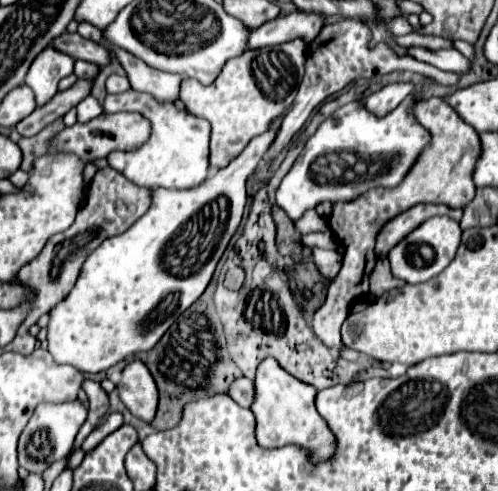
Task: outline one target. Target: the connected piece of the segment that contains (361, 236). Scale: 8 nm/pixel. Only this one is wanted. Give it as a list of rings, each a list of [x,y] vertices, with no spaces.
[[[438,97],[420,99],[414,105],[414,115],[418,123],[422,123],[432,133],[432,143],[420,155],[416,167],[410,169],[400,187],[378,187],[350,203],[338,203],[334,205],[332,217],[328,219],[332,233],[344,245],[344,265],[340,273],[330,281],[326,303],[314,313],[314,333],[326,347],[334,351],[340,351],[344,347],[340,339],[340,327],[350,315],[352,303],[360,299],[364,293],[370,293],[368,279],[376,265],[374,245],[382,227],[402,211],[408,211],[410,207],[420,203],[442,203],[454,209],[464,209],[474,199],[476,187],[472,181],[472,173],[482,153],[482,143],[476,129],[462,121],[462,117],[444,99]]]

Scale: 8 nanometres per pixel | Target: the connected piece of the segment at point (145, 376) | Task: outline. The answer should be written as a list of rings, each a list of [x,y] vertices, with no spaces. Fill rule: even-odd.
[[[134,359],[126,365],[126,369],[122,371],[122,381],[118,383],[116,391],[134,417],[152,423],[158,411],[160,395],[150,369],[140,359]]]

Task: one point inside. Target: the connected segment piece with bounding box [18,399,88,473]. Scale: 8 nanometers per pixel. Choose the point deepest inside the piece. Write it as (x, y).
(62, 421)

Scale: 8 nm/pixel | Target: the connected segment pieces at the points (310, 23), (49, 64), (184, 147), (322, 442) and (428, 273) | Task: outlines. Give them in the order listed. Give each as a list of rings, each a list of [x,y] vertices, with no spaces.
[[[294,11],[290,15],[280,15],[278,19],[258,27],[258,31],[250,31],[246,49],[280,45],[296,37],[302,37],[306,43],[310,43],[316,37],[316,33],[322,29],[322,25],[324,25],[322,15],[314,15],[308,11],[304,13]]]
[[[52,45],[34,59],[28,75],[26,75],[26,85],[34,91],[36,103],[48,103],[50,97],[56,95],[58,81],[72,75],[74,71],[74,59]]]
[[[134,89],[118,95],[108,95],[104,101],[104,113],[114,111],[138,111],[146,115],[152,123],[150,139],[132,153],[110,153],[108,163],[120,171],[126,179],[140,187],[164,187],[164,189],[188,189],[196,187],[208,177],[208,157],[210,157],[210,123],[198,119],[192,113],[178,109],[174,103],[156,103],[152,95],[138,93]]]
[[[264,359],[256,373],[256,401],[252,413],[256,415],[256,439],[258,445],[266,449],[298,445],[308,453],[312,465],[326,463],[336,453],[336,437],[330,431],[328,423],[316,411],[316,389],[294,379],[274,359]]]
[[[434,217],[428,219],[426,223],[422,223],[422,227],[418,227],[414,233],[410,233],[406,239],[402,239],[388,255],[390,265],[392,265],[392,273],[398,279],[404,279],[406,283],[426,283],[432,277],[436,277],[438,273],[442,273],[450,261],[454,259],[458,247],[460,247],[460,239],[462,239],[462,229],[458,227],[458,223],[450,217]]]

